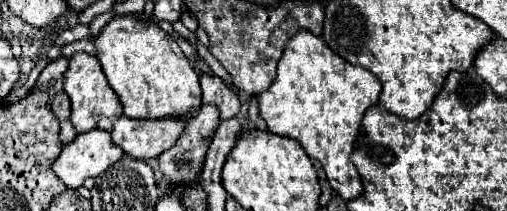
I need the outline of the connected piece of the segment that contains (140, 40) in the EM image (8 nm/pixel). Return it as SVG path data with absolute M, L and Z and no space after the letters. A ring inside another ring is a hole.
M114 16L98 36L90 36L90 40L96 46L96 58L102 64L104 76L108 78L112 90L118 94L124 116L128 118L166 118L166 116L194 116L200 108L200 84L198 74L192 66L192 62L184 56L176 40L164 32L154 22L142 22L134 16Z

